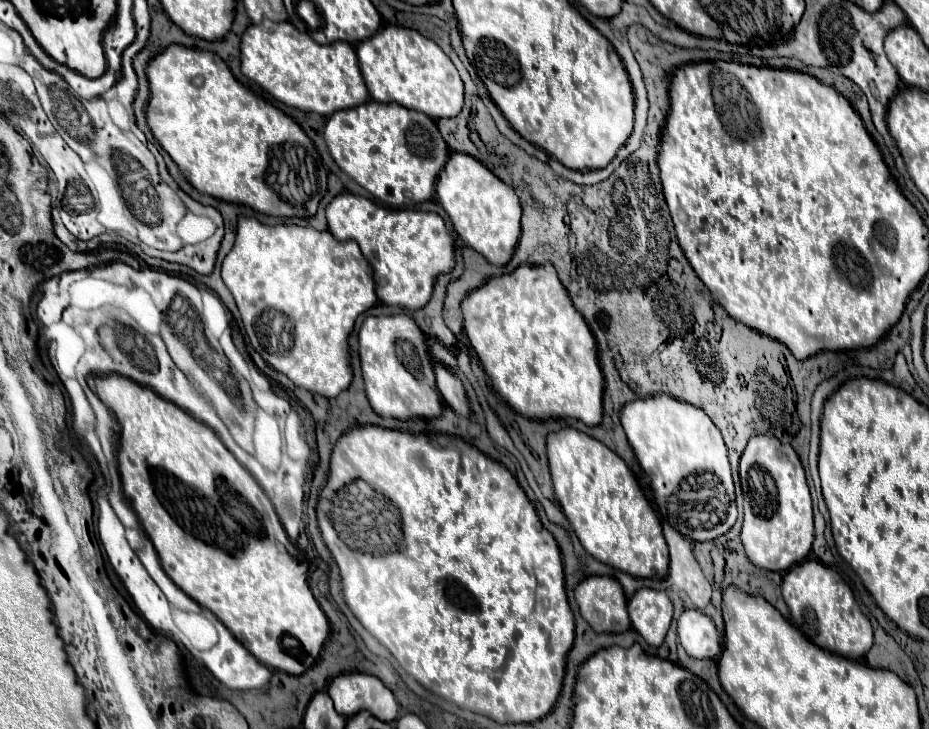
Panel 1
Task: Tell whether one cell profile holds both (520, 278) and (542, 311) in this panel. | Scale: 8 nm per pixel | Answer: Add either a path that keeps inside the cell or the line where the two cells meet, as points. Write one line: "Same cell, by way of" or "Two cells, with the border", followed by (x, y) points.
Same cell, by way of (535, 291)

